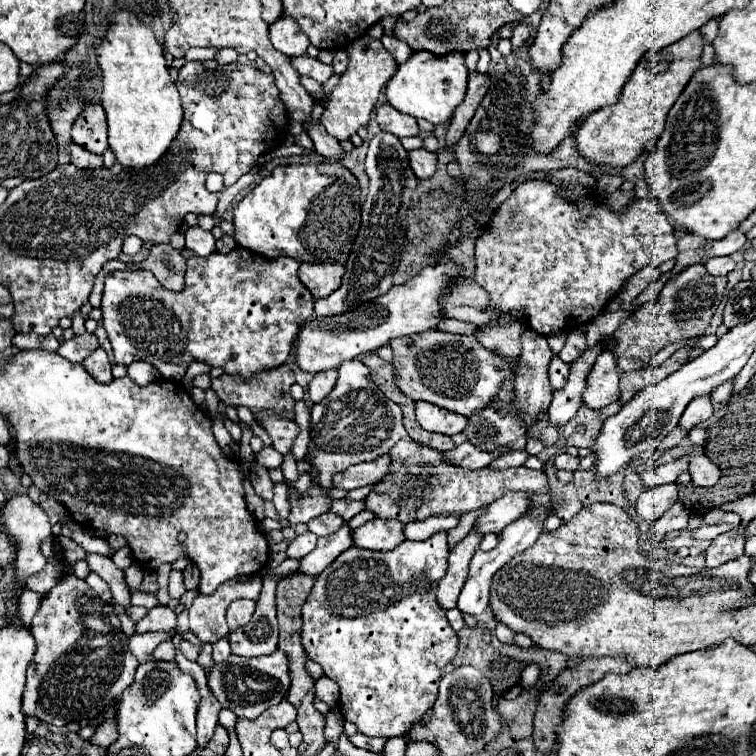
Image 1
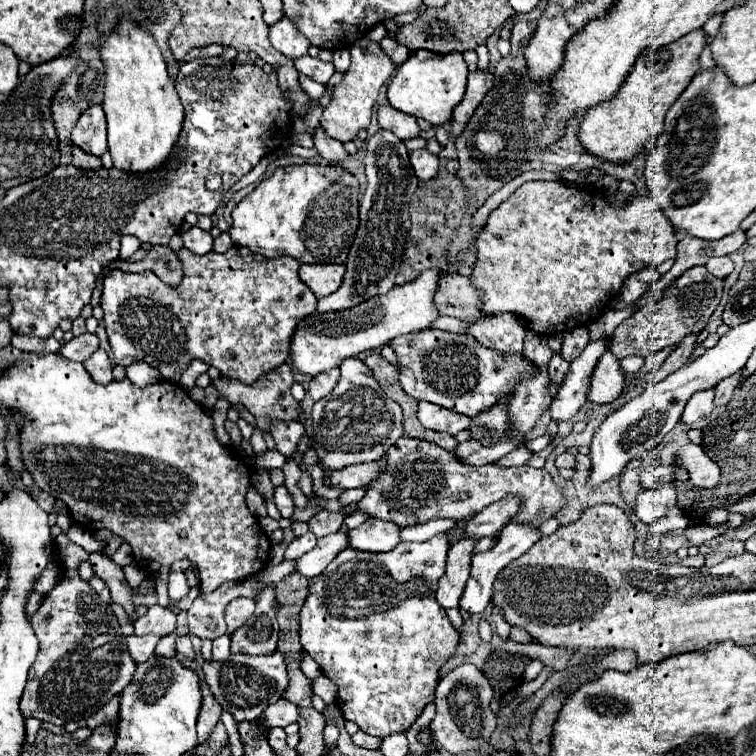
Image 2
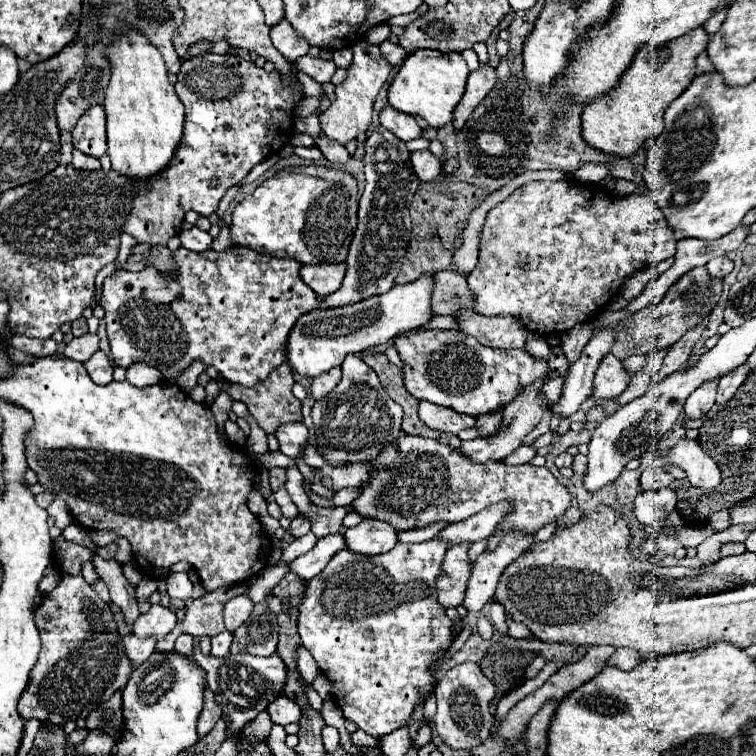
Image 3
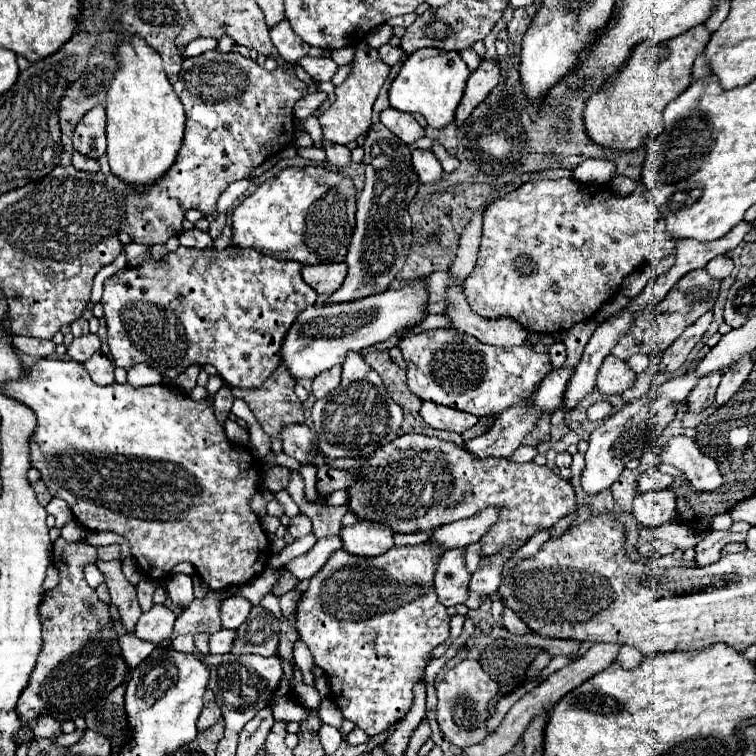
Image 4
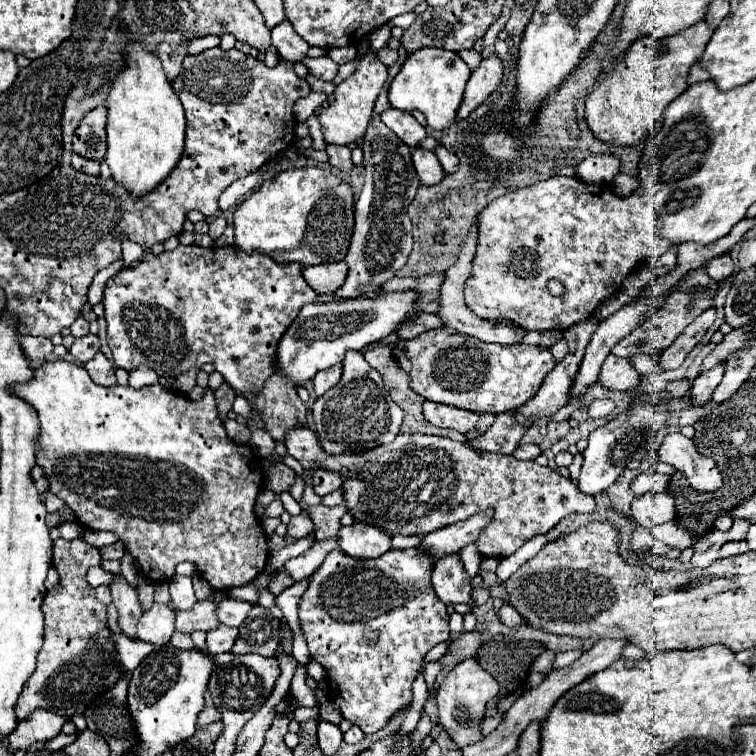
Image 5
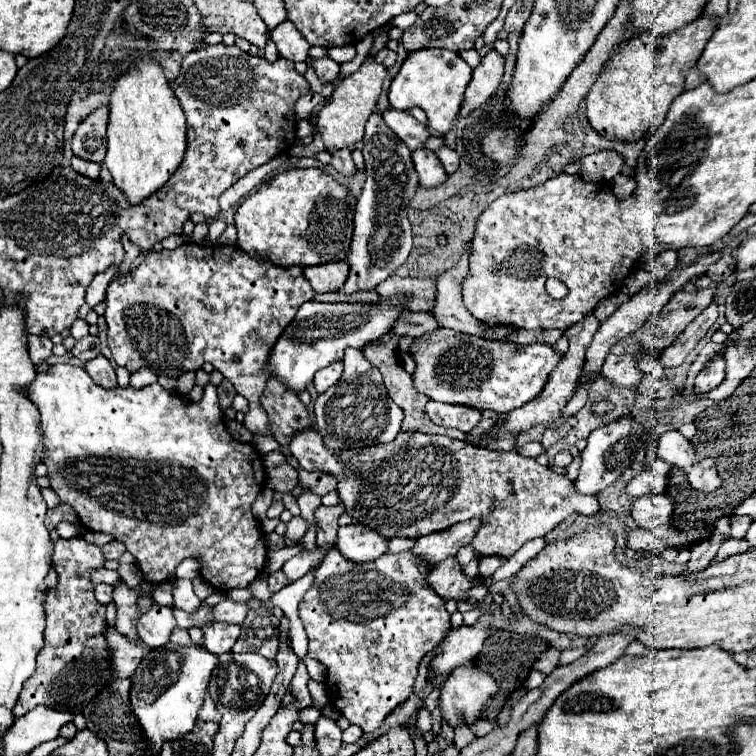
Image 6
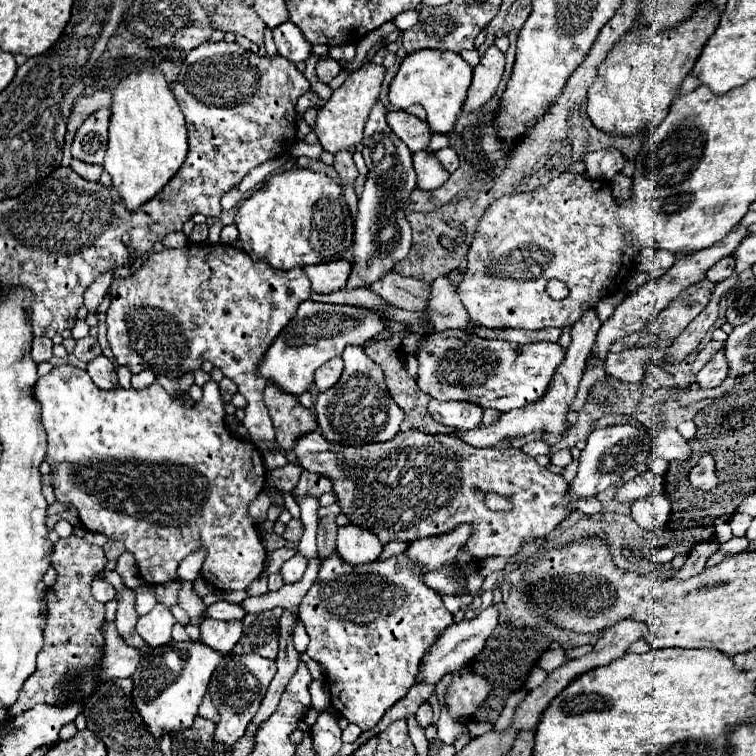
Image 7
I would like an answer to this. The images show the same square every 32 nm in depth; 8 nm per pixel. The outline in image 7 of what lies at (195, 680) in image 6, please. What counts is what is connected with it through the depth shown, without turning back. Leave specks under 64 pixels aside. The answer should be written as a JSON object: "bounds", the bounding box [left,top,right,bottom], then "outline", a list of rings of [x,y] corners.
{"bounds":[132,642,224,740],"outline":[[[172,642],[168,646],[148,650],[148,654],[140,660],[136,672],[132,674],[132,698],[142,722],[146,724],[148,734],[160,740],[164,734],[174,736],[182,730],[192,728],[210,676],[220,660],[224,660],[222,654],[212,652],[202,642]]]}

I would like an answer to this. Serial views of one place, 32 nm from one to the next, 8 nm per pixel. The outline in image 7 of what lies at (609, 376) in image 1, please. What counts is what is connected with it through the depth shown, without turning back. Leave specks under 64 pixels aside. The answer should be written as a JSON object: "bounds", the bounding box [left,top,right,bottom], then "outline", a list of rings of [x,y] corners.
{"bounds":[604,348,664,384],"outline":[[[634,348],[634,350],[624,350],[620,354],[608,354],[604,360],[604,372],[608,378],[634,384],[640,382],[646,374],[644,364],[648,360],[660,360],[664,350],[654,350],[654,348]]]}

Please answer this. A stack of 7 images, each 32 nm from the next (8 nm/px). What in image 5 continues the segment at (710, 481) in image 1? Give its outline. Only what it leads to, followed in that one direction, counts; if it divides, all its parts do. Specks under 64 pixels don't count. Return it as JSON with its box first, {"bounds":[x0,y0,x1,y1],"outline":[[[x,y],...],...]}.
{"bounds":[660,434,722,492],"outline":[[[668,434],[662,448],[660,460],[678,468],[692,488],[700,492],[714,492],[722,486],[722,476],[712,458],[704,458],[698,454],[694,442],[682,434]]]}

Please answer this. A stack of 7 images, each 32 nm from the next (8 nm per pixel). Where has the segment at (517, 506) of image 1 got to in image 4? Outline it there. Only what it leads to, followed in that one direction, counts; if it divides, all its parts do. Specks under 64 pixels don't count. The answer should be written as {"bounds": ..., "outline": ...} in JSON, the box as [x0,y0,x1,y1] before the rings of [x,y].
{"bounds":[432,508,500,550],"outline":[[[486,508],[482,512],[478,512],[476,516],[470,516],[466,520],[458,520],[452,524],[444,524],[440,526],[434,534],[432,534],[432,542],[440,544],[444,550],[448,548],[458,548],[458,546],[468,546],[478,542],[482,536],[488,534],[488,530],[496,524],[500,510],[498,508]]]}

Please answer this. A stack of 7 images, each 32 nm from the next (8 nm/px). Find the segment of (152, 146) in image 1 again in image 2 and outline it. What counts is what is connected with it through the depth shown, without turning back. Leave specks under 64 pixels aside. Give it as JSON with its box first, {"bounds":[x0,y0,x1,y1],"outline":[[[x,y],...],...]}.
{"bounds":[100,14,184,172],"outline":[[[128,14],[118,18],[118,26],[112,30],[108,40],[100,48],[100,60],[106,68],[106,82],[104,82],[104,100],[102,108],[108,118],[108,150],[112,154],[114,166],[124,168],[130,172],[146,172],[156,168],[156,164],[164,162],[164,156],[172,150],[176,136],[180,136],[184,108],[180,104],[178,92],[174,88],[174,80],[168,76],[164,56],[150,36],[150,32],[138,26]]]}

